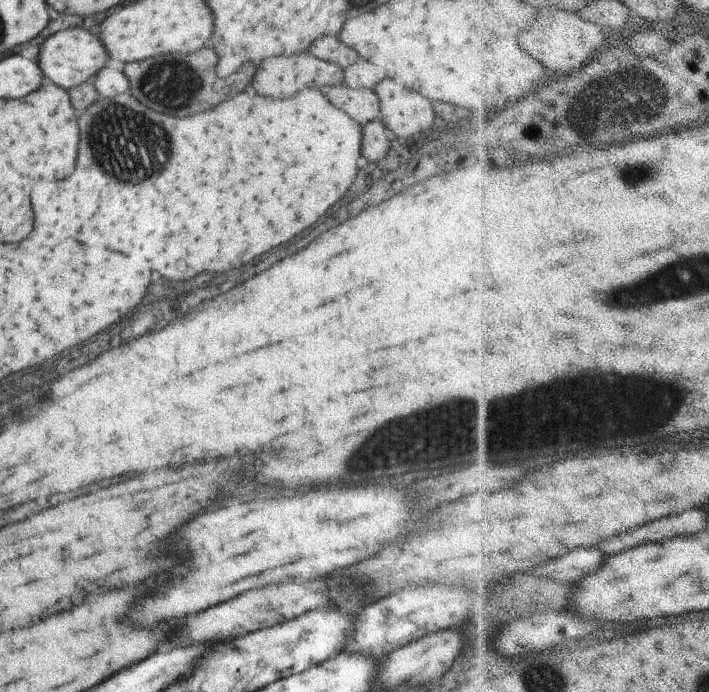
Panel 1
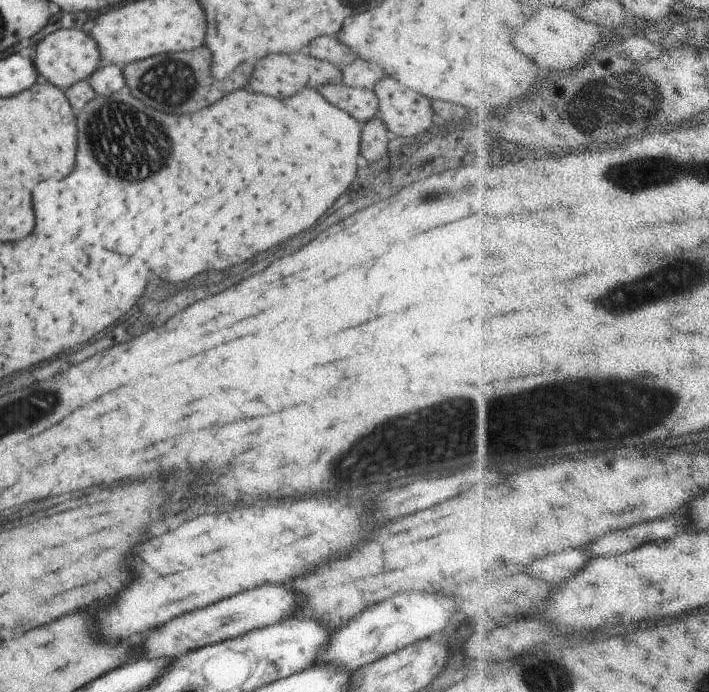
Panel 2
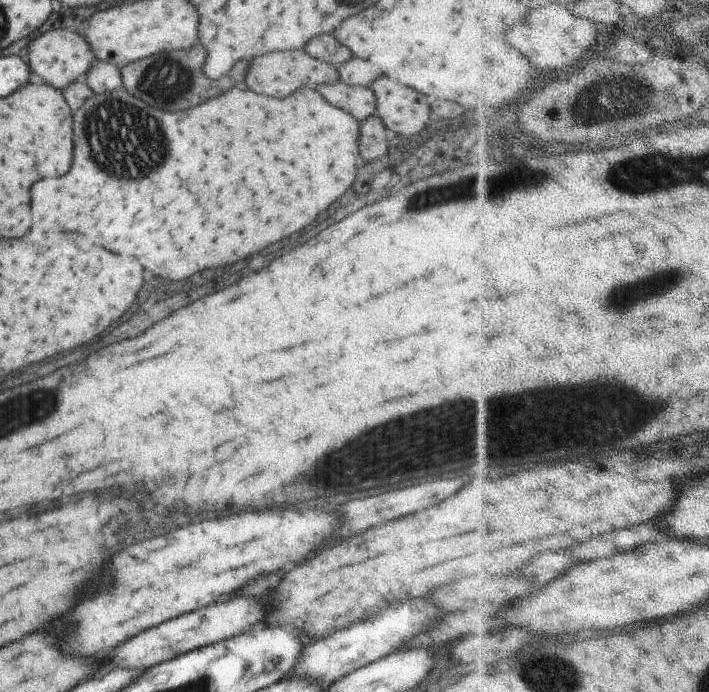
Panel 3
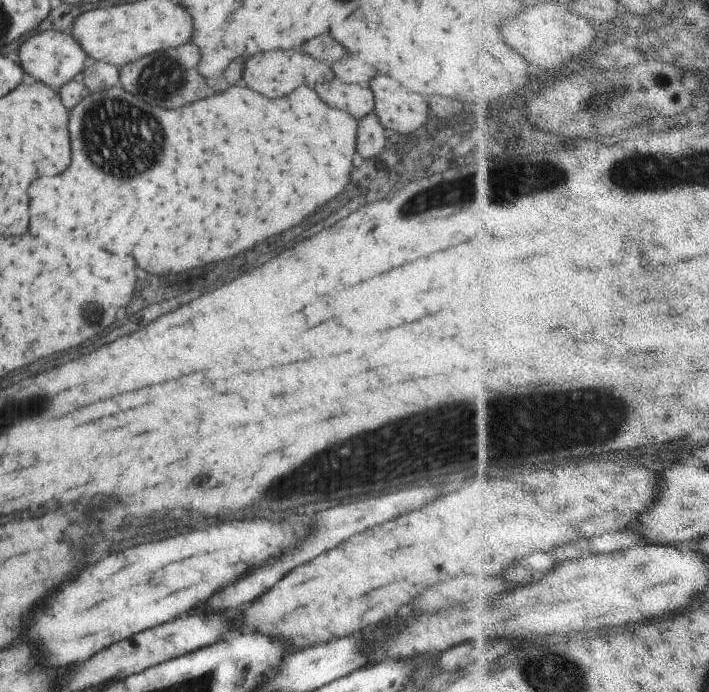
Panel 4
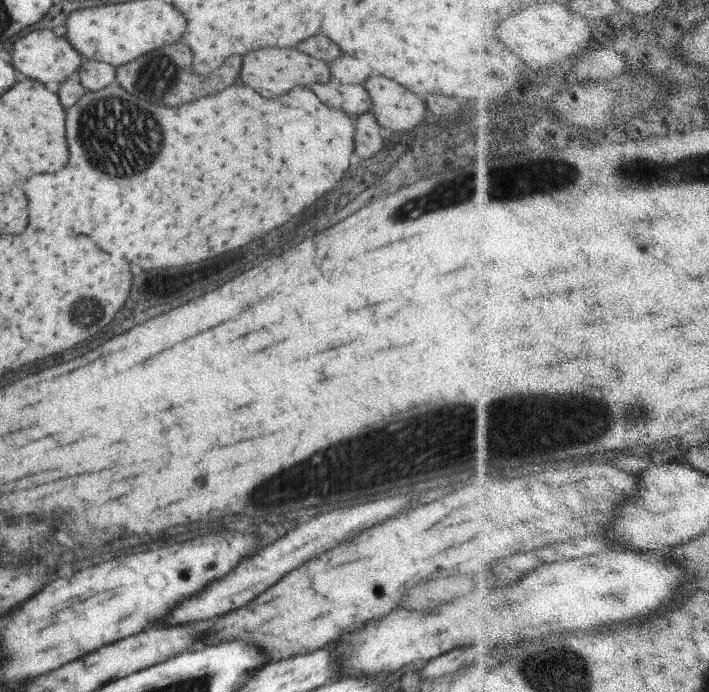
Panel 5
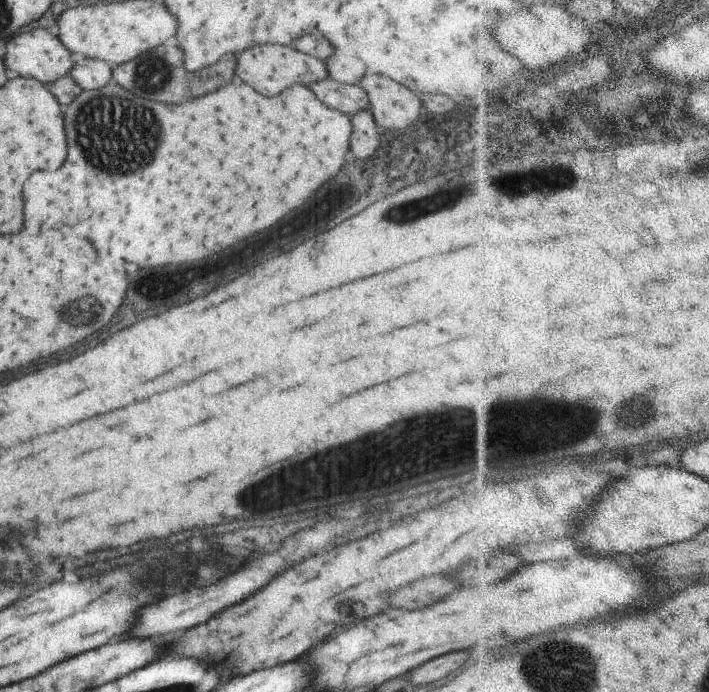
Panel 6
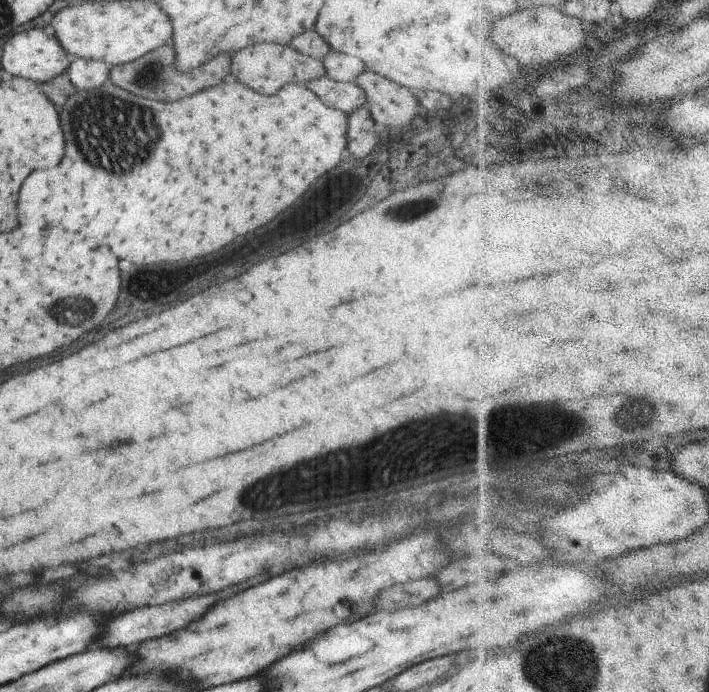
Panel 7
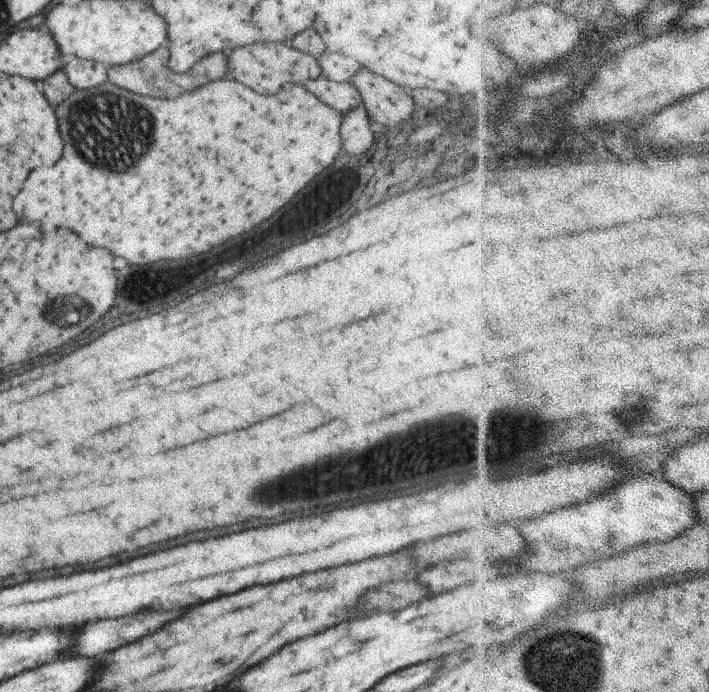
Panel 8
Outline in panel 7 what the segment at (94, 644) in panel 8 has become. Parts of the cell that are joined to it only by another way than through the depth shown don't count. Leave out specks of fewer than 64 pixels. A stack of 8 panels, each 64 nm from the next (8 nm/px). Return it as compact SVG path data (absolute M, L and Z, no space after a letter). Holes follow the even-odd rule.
M208 594L208 596L192 596L188 600L174 600L172 604L148 606L148 608L140 608L140 610L134 610L134 612L126 612L124 616L116 616L112 620L108 632L104 632L102 646L108 646L108 648L136 646L138 642L166 636L166 634L170 634L174 630L180 630L180 628L188 626L190 622L200 620L200 616L204 616L204 612L208 612L208 608L212 608L216 602L218 602L218 596Z

